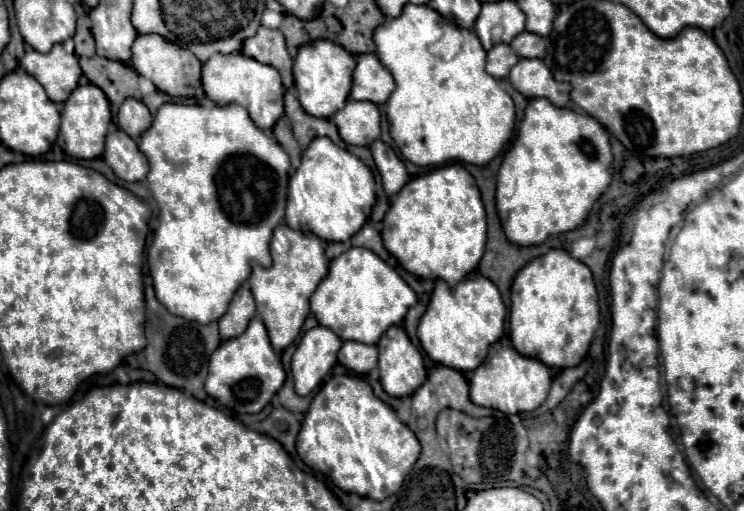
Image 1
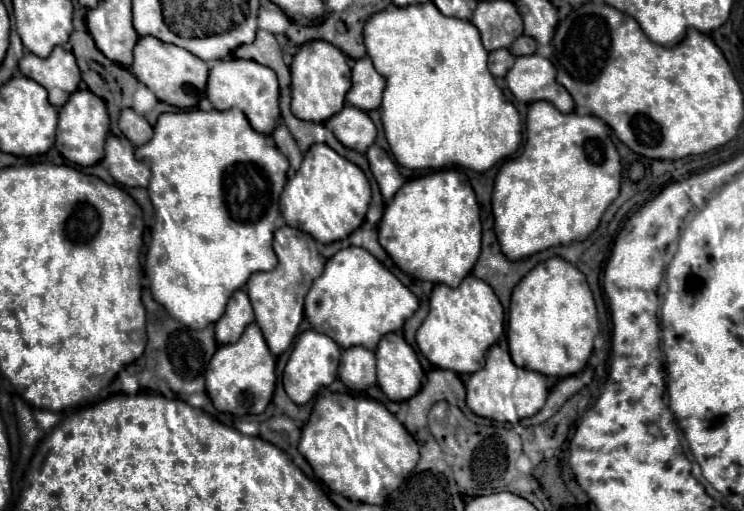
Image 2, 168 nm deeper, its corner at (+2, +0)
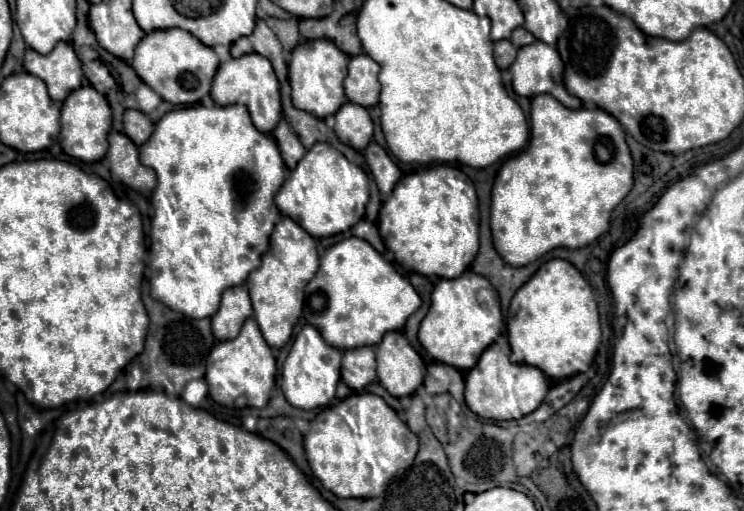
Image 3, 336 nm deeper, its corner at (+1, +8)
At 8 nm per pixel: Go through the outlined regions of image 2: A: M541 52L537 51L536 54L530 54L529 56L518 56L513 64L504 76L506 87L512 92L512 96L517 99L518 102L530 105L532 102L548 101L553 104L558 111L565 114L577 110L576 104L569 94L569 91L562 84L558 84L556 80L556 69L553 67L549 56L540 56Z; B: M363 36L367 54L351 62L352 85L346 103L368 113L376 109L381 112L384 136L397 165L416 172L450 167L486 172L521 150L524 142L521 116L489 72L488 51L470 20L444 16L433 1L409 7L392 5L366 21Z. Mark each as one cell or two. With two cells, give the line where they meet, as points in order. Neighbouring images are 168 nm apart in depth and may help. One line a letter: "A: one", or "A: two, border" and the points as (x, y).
A: one
B: two, border (365, 55), (386, 80), (379, 109)

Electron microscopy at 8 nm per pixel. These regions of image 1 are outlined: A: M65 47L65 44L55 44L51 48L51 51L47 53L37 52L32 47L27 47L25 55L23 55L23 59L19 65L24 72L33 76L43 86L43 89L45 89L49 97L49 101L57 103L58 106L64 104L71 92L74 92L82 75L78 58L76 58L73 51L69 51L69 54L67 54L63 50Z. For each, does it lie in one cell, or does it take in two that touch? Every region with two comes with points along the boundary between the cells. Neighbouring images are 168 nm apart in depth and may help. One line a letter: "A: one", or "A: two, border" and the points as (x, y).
A: one

